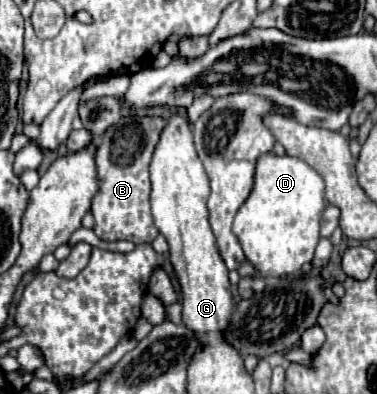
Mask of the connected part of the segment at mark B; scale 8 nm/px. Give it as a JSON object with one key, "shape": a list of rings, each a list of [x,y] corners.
{"shape":[[[124,116],[104,132],[102,142],[96,150],[100,190],[92,200],[92,214],[96,218],[94,234],[100,240],[128,240],[134,244],[144,244],[152,242],[158,236],[148,202],[148,164],[164,126],[166,120],[158,116]]]}

